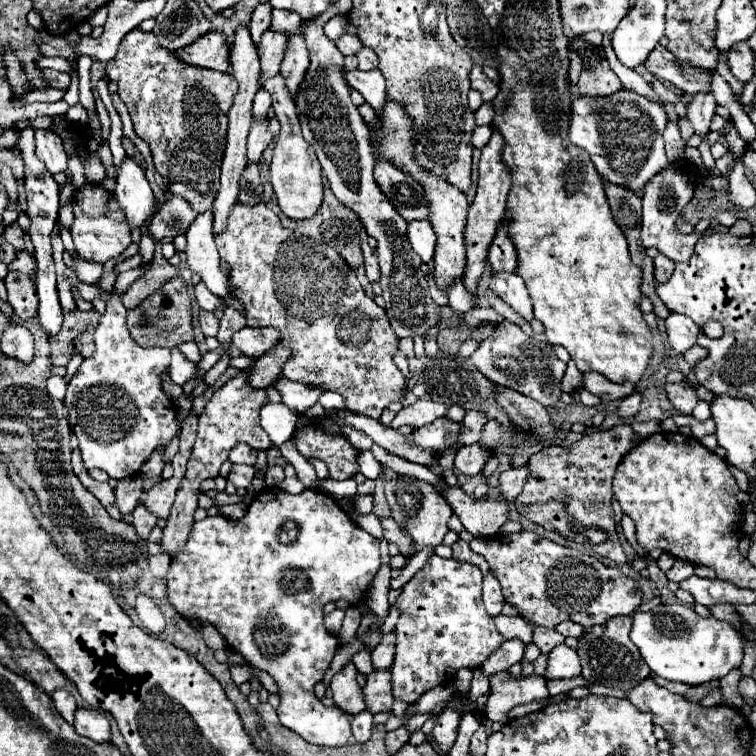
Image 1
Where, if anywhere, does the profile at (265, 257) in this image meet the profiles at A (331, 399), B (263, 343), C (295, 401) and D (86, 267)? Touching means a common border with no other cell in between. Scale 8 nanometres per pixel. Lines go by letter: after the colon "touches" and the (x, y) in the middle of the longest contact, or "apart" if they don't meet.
A: touches (338, 393)
B: touches (268, 327)
C: touches (301, 382)
D: apart

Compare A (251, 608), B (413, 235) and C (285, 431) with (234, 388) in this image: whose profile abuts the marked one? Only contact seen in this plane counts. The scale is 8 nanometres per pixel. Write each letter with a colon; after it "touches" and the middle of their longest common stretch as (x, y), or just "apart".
A: touches (186, 540)
B: apart
C: touches (261, 423)

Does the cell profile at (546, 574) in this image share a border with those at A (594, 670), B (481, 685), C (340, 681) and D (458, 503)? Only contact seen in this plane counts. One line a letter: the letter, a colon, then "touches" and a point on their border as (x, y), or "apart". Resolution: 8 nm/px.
A: touches (608, 619)
B: apart
C: apart
D: touches (487, 536)

